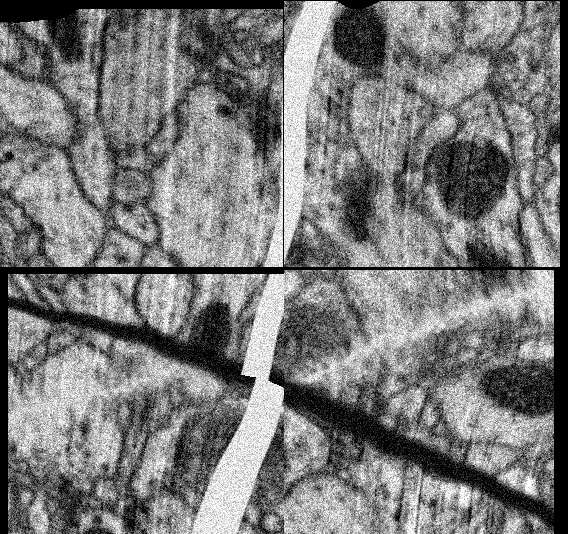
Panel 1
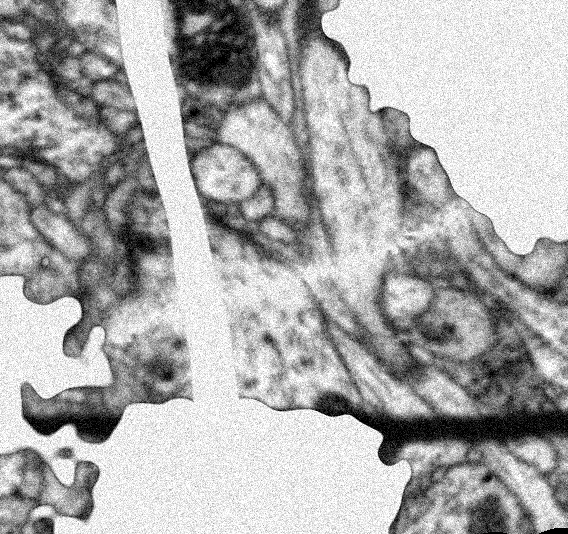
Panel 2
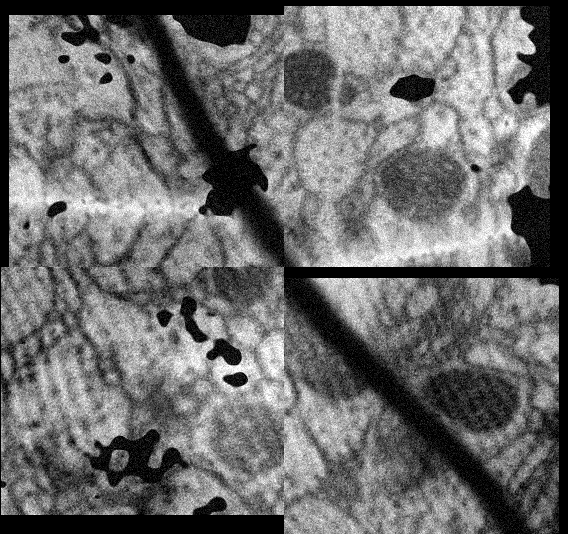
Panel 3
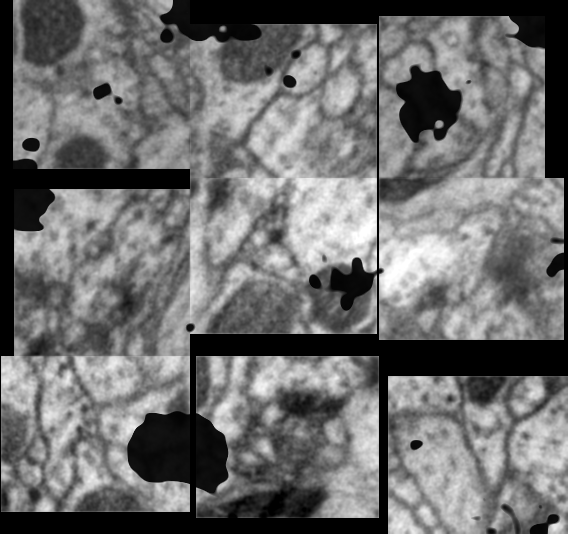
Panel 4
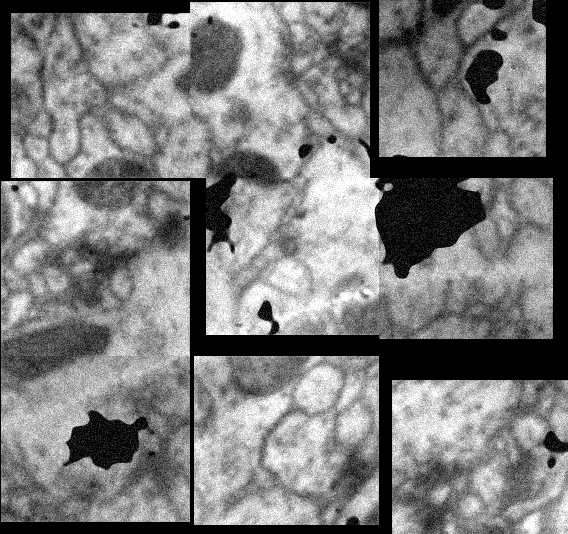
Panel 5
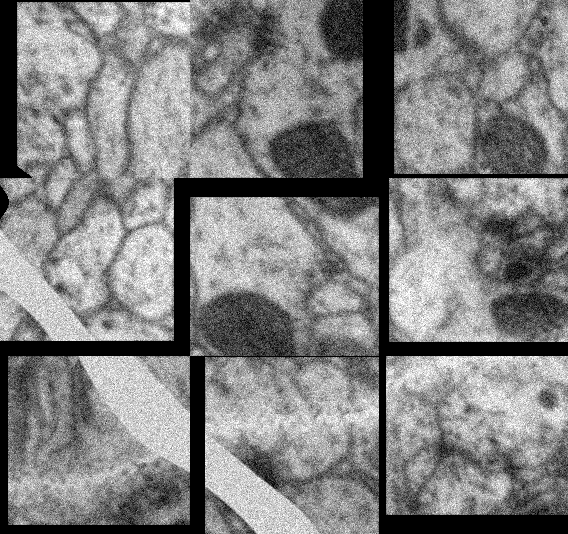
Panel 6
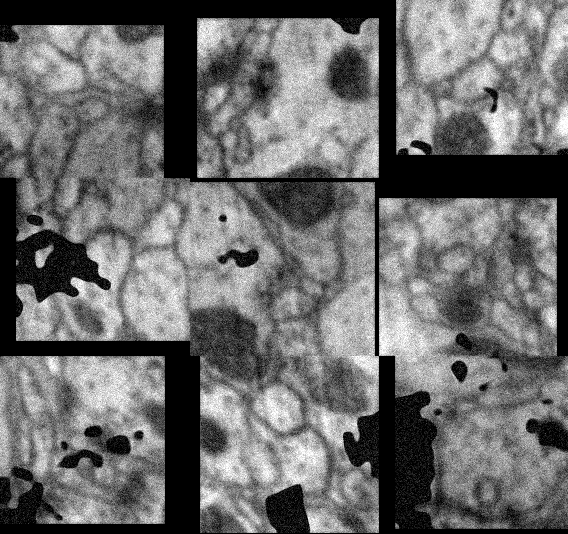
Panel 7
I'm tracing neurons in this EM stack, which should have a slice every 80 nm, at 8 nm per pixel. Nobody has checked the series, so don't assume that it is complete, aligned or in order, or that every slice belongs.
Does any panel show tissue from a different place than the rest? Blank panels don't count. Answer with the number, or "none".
2

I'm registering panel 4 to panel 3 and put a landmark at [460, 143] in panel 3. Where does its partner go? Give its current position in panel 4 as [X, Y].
[73, 480]

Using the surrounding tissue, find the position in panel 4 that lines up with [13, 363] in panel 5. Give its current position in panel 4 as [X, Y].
[387, 185]

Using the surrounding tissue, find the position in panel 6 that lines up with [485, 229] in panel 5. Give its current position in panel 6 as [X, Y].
[69, 210]

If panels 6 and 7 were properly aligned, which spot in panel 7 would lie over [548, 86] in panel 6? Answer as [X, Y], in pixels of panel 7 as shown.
[507, 94]

